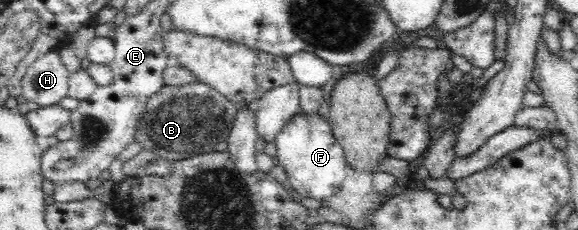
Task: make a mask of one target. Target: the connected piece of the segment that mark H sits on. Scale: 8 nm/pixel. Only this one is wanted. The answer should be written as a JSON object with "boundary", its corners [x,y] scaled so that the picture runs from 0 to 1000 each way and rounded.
{"boundary":[[[88,222],[55,274],[36,348],[40,417],[45,439],[55,439],[69,465],[100,457],[109,426],[118,417],[119,330],[123,313],[104,270],[102,226]]]}

